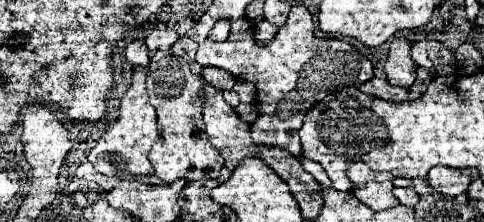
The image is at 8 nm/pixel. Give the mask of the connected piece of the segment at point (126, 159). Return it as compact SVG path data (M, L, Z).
M134 73L132 85L126 91L122 105L120 105L120 117L114 127L110 127L96 143L96 147L90 151L88 161L104 175L154 175L154 167L148 161L148 151L154 141L160 139L160 131L156 127L156 111L148 103L148 91L146 91L146 75Z

